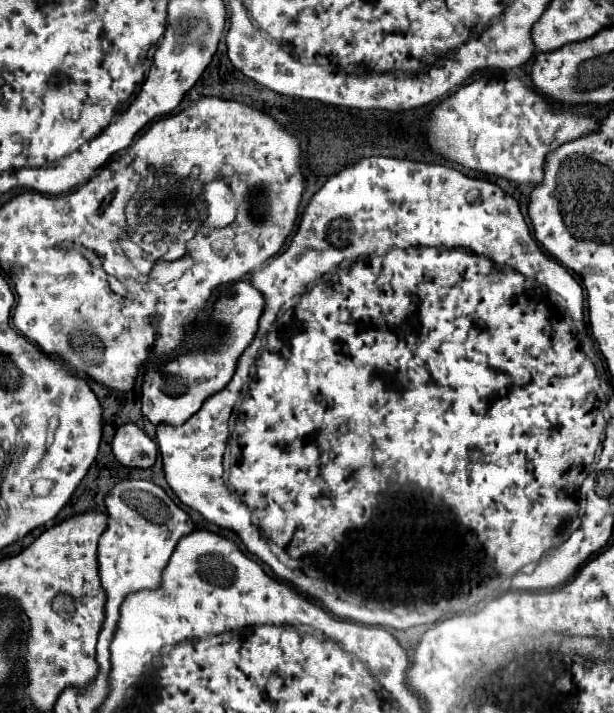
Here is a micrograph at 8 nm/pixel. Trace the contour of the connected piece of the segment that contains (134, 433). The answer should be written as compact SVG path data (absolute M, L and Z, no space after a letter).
M124 423L116 429L116 435L110 443L114 457L124 467L140 467L148 469L156 461L156 443L136 425L136 423Z

